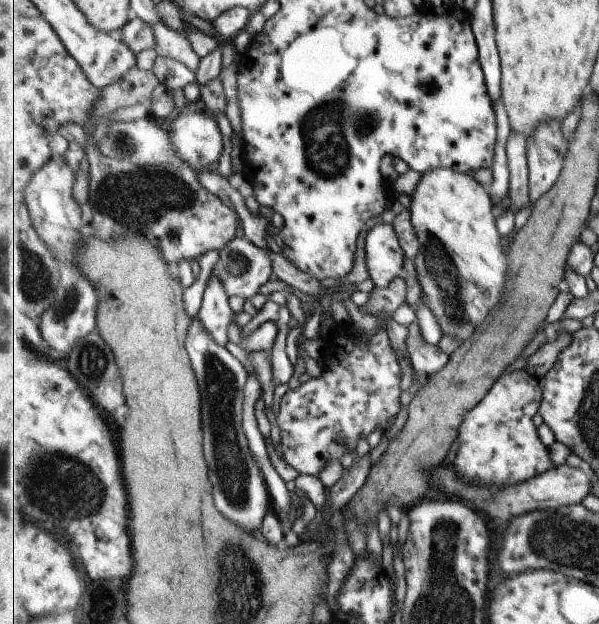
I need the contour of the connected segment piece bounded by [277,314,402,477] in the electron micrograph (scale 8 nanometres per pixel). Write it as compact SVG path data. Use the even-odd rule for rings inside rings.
M377 314L377 317L381 319L382 327L373 336L363 334L361 330L353 325L338 325L338 327L335 328L335 333L333 333L329 339L326 338L324 341L324 353L321 359L327 362L327 370L323 371L323 375L320 378L312 378L307 382L300 384L297 389L287 390L281 398L280 410L277 416L277 424L281 430L279 450L281 450L284 460L297 470L299 474L310 474L319 477L323 467L325 467L331 459L339 459L347 453L353 454L353 458L355 458L354 462L357 462L359 458L354 452L355 448L357 448L357 440L359 440L359 436L369 436L373 430L377 430L377 427L380 427L381 431L384 432L384 428L389 426L391 418L395 418L395 416L399 414L399 410L401 410L401 400L399 400L402 392L401 388L399 388L399 382L401 382L401 364L397 362L397 356L395 356L395 352L393 352L395 350L391 347L389 332L385 331L385 318L379 314Z

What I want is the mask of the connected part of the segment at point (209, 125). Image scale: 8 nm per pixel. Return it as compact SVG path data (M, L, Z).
M209 112L179 114L168 128L176 151L191 168L202 170L219 162L225 142L219 124Z

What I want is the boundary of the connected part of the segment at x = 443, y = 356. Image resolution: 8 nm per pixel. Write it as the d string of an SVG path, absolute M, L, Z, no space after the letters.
M413 320L407 328L408 335L405 342L413 369L425 372L429 376L442 371L449 364L450 356L438 344L425 342L416 320Z

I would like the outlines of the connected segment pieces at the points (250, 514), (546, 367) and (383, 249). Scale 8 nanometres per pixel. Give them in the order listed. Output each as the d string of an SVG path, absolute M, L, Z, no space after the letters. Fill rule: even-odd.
M198 313L192 318L186 347L203 396L204 455L213 483L215 504L227 518L245 530L259 534L264 518L273 506L267 481L253 458L244 431L244 388L248 370L225 345L221 346L213 338Z
M563 329L558 334L558 339L553 342L545 342L541 347L529 358L527 362L527 370L540 380L543 380L553 366L556 360L561 356L561 351L572 343L572 334Z
M379 221L379 224L376 224L367 232L365 239L365 263L375 286L387 288L396 278L403 276L406 262L406 252L392 224Z

